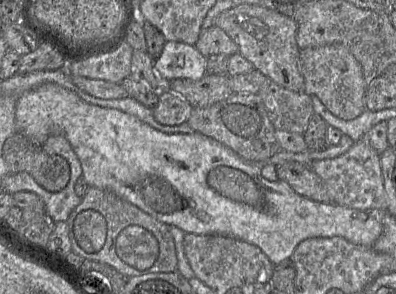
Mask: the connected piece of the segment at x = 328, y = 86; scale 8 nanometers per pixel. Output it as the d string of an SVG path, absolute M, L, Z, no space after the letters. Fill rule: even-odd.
M331 44L301 49L299 58L306 94L318 97L321 103L340 119L353 120L362 114L366 109L366 82L360 63L345 45Z

